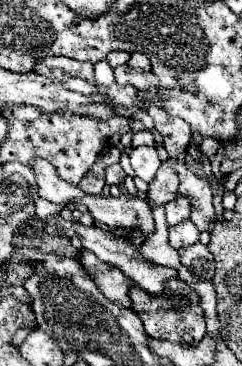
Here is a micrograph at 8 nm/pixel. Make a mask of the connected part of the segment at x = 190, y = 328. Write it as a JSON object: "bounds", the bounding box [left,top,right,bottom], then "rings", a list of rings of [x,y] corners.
{"bounds":[131,288,205,346],"rings":[[[131,288],[131,302],[133,302],[131,308],[141,316],[147,334],[157,340],[171,340],[171,342],[189,344],[189,346],[199,344],[199,340],[205,336],[205,314],[201,310],[201,302],[195,296],[195,292],[191,292],[191,298],[189,294],[179,294],[179,292],[175,292],[175,296],[169,296],[167,300],[165,298],[167,296],[155,298],[141,288]]]}

